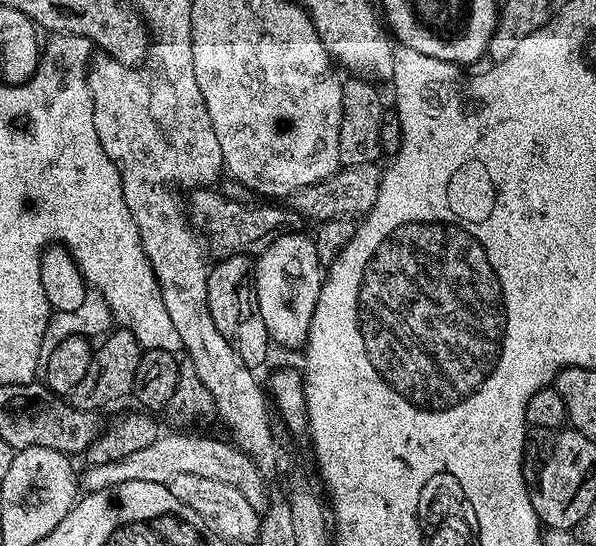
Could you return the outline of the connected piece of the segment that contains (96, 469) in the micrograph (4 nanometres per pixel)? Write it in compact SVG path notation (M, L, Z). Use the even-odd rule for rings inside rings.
M195 431L164 432L156 441L149 443L149 447L141 447L141 451L133 451L125 455L125 459L116 459L114 463L97 463L87 465L78 474L77 480L80 490L84 494L105 491L109 487L117 487L121 483L157 483L166 485L177 475L202 475L204 479L217 479L217 483L229 483L229 487L237 487L241 495L245 495L247 502L257 510L264 510L269 500L267 493L268 478L257 471L253 459L242 453L234 443L217 437L198 437Z

